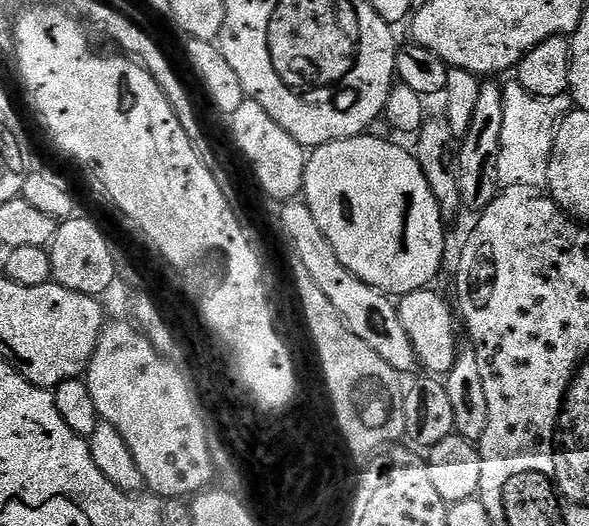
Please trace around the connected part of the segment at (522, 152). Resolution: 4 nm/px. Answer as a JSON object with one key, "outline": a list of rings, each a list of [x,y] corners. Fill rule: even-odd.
{"outline":[[[516,80],[505,83],[502,93],[504,122],[501,125],[501,144],[497,156],[497,178],[501,187],[546,186],[547,164],[554,146],[554,132],[558,121],[573,109],[569,93],[558,97],[536,97]]]}

